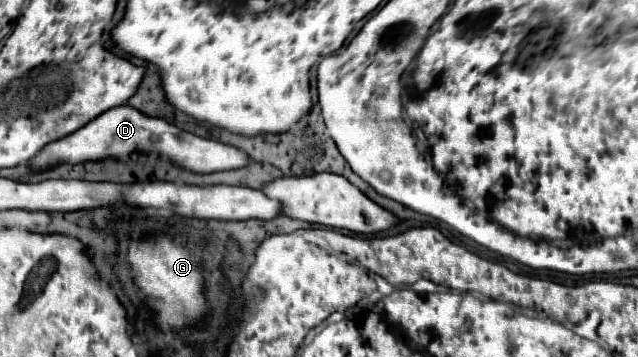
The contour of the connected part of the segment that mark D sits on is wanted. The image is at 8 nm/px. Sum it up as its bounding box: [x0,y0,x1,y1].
[31,105,251,173]

